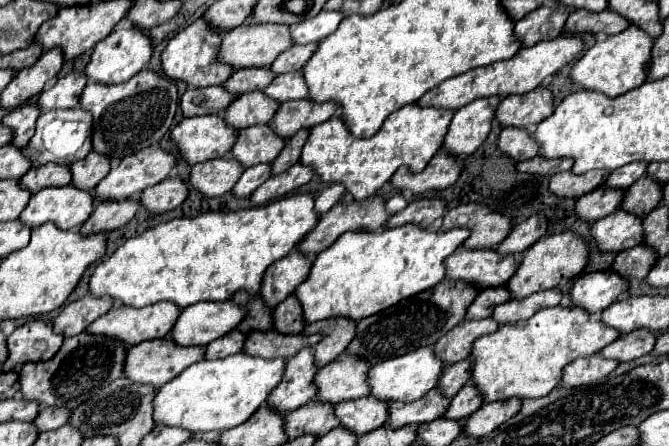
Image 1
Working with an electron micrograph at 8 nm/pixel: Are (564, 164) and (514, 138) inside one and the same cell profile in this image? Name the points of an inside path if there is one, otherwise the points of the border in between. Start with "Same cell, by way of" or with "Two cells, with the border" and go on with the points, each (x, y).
Two cells, with the border (516, 162), (528, 161), (528, 159), (533, 159), (534, 157), (539, 156)

